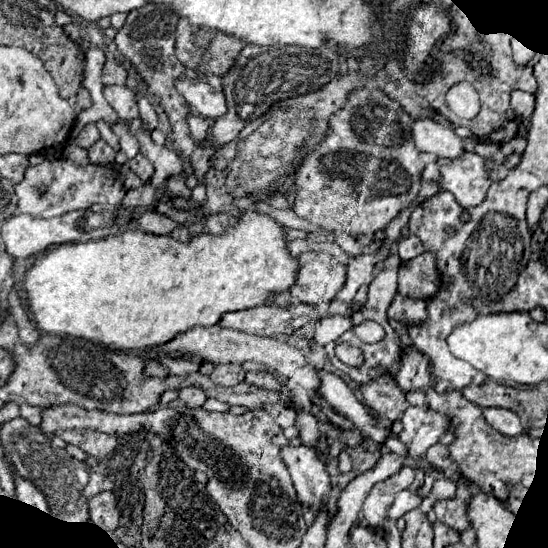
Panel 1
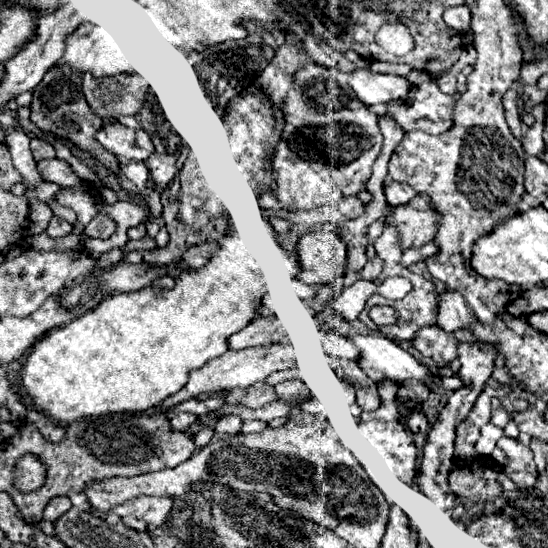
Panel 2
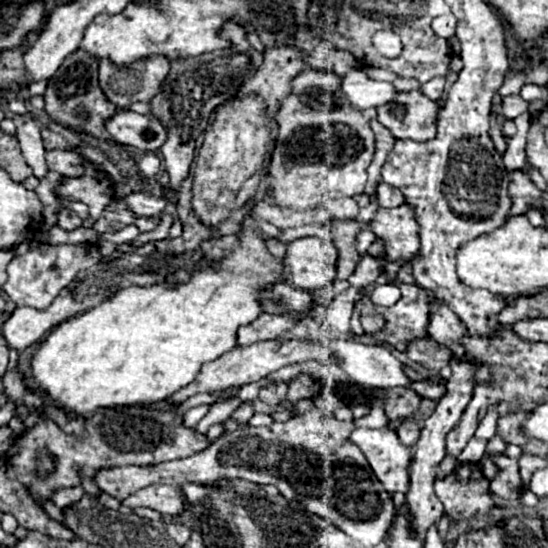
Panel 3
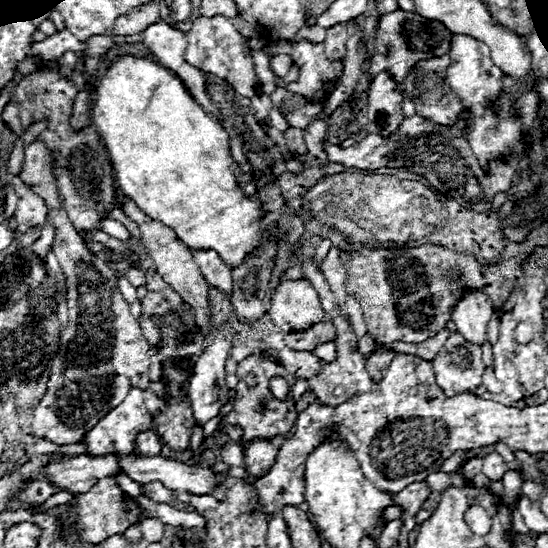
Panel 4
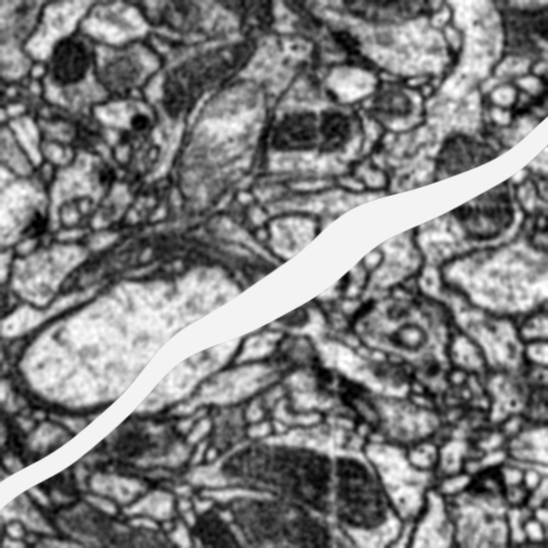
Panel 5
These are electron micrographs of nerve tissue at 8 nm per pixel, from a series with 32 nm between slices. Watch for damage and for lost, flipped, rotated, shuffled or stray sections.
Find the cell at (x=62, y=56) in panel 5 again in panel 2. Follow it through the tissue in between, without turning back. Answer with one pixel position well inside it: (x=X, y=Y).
(x=59, y=107)

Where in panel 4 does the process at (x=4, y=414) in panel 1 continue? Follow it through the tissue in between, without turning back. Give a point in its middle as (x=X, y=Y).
(x=9, y=115)

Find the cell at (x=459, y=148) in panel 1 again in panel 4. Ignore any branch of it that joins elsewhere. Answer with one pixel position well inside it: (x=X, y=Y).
(x=470, y=315)

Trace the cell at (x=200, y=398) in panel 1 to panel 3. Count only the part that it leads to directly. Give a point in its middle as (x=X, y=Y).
(x=245, y=413)

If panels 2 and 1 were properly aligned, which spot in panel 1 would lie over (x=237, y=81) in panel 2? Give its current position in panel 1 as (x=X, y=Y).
(x=292, y=84)

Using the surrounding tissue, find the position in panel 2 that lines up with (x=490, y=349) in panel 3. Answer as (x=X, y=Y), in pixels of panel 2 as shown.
(x=501, y=342)

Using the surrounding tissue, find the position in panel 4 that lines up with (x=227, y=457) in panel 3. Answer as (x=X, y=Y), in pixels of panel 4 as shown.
(x=85, y=270)

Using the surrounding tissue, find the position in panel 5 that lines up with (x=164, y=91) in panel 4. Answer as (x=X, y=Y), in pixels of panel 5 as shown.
(x=67, y=333)

